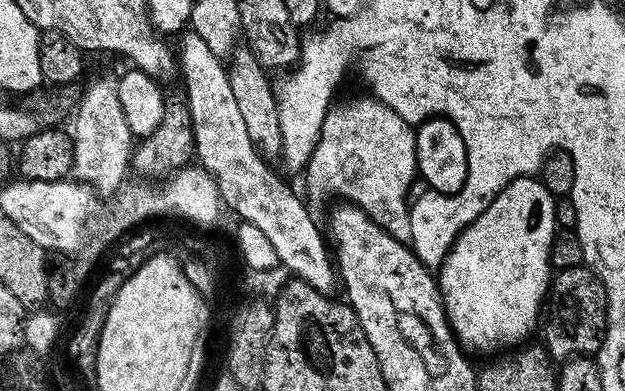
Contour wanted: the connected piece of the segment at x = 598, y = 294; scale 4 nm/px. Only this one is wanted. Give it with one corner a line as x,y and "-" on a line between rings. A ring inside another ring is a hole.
580,264
567,269
559,269
553,274
548,304
544,309
544,324
541,326
541,333
543,337
541,340
546,346
546,352
558,363
565,363
571,357
597,354
598,350
602,348
602,338
606,336
606,288
593,268

